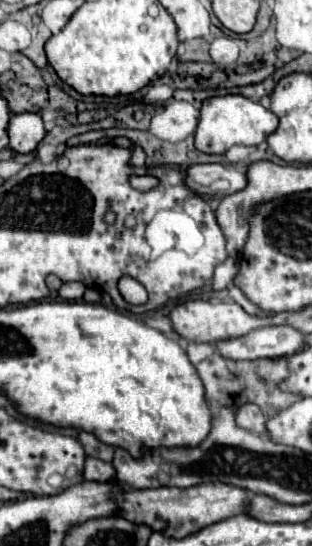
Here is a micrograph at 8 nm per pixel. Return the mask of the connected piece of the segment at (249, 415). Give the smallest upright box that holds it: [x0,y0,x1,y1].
[236,405,266,435]

